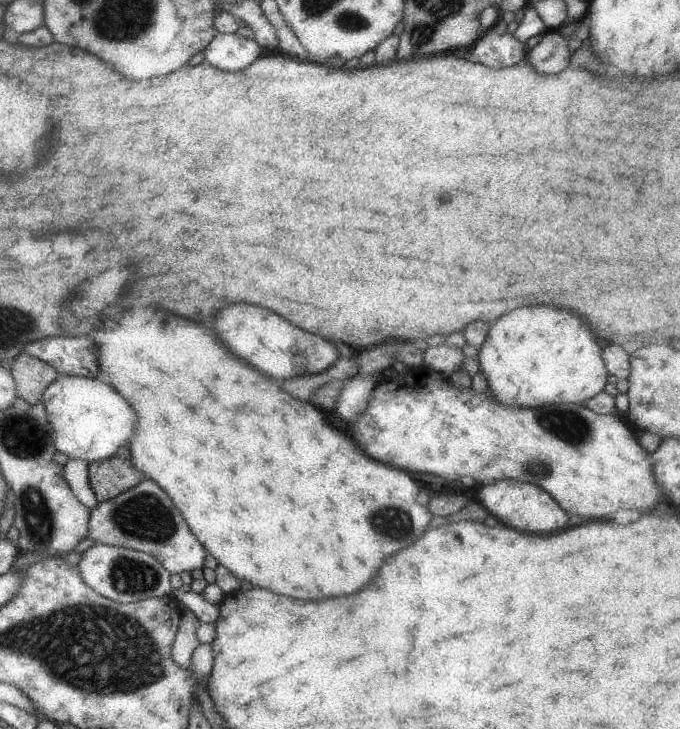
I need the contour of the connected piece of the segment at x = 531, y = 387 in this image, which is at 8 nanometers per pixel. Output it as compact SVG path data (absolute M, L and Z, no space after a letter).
M524 306L516 308L490 327L479 350L480 371L487 380L487 390L496 402L508 408L538 408L547 404L574 403L582 405L604 391L608 382L608 368L602 358L604 344L590 332L588 322L570 310L554 306Z

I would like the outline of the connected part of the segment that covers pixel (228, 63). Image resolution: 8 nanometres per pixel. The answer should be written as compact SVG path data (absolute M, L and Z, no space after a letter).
M217 33L203 50L204 62L222 70L242 70L252 64L262 52L262 47L248 37L236 33Z

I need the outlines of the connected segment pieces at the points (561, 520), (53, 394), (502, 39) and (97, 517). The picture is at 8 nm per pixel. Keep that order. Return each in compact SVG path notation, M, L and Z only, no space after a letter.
M497 480L494 484L484 486L478 492L478 501L496 516L501 525L526 533L550 534L561 531L566 528L570 516L548 492L534 484L516 480Z
M60 375L41 398L53 430L53 445L70 459L88 463L112 458L120 446L127 446L136 430L136 410L115 388L97 377Z
M494 28L484 31L484 34L472 44L463 49L451 51L454 56L480 62L486 66L502 68L502 66L514 66L525 60L525 44L518 42L514 35L508 32L498 34Z
M147 477L130 490L98 503L91 510L88 538L98 544L151 554L172 574L203 570L204 559L208 555L168 493L156 481Z

